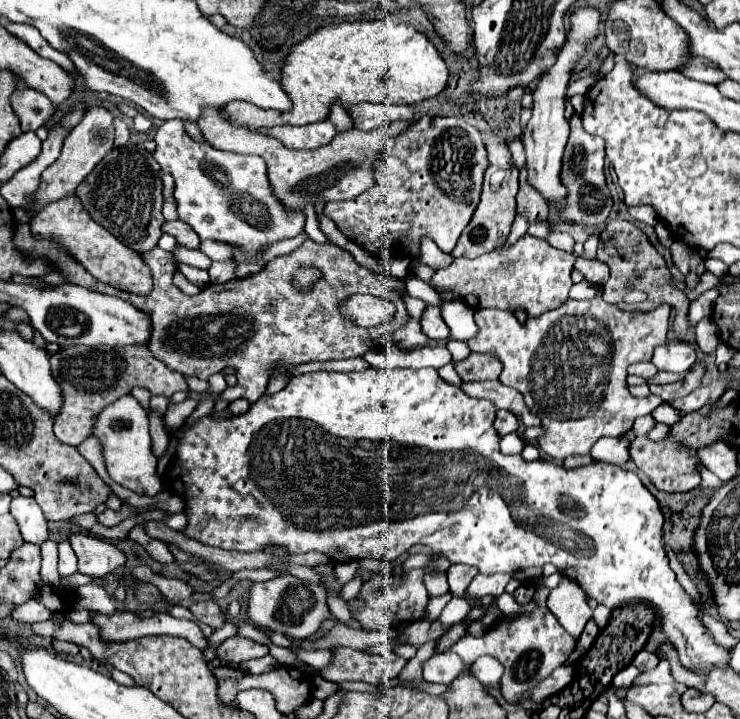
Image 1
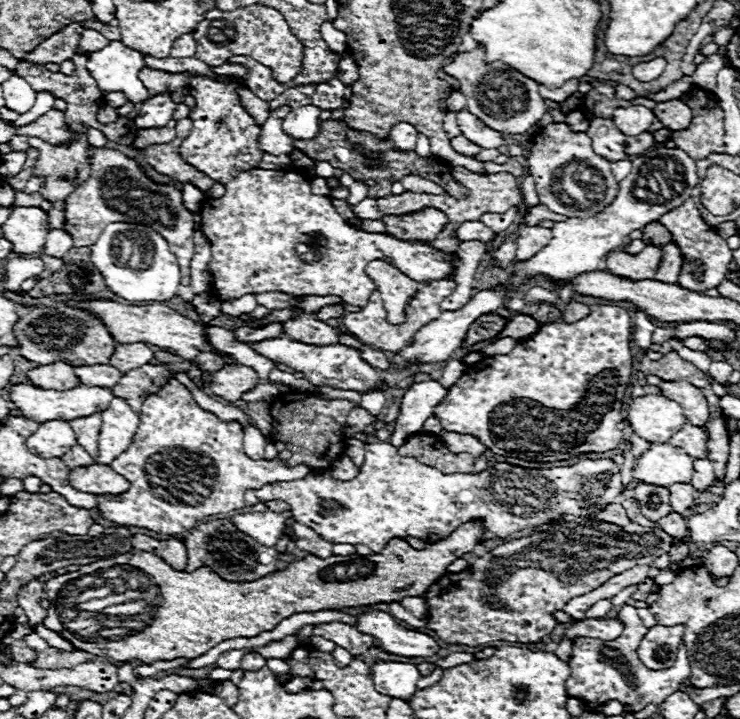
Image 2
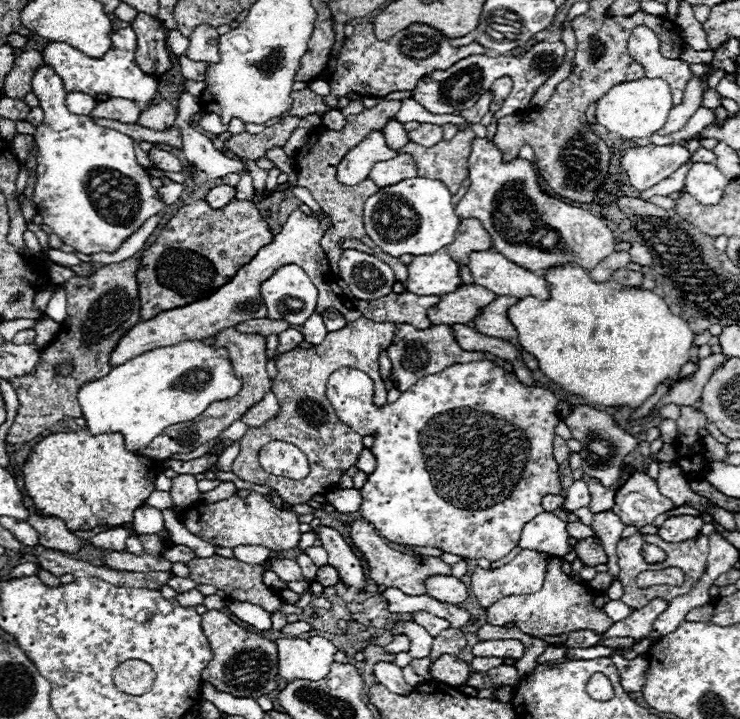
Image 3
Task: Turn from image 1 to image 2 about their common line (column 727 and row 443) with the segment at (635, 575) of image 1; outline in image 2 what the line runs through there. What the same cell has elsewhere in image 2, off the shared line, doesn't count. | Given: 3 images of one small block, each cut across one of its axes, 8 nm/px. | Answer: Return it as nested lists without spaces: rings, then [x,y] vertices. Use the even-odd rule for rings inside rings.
[[[652,442],[650,448],[636,460],[632,470],[634,478],[654,486],[672,486],[678,482],[690,482],[694,472],[694,458],[684,450],[660,442]]]

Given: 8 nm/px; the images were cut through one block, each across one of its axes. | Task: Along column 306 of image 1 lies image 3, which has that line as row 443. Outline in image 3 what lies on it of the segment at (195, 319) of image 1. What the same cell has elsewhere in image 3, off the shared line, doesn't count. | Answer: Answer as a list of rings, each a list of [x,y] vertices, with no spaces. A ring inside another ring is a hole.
[[[362,316],[338,332],[328,332],[324,342],[318,344],[316,348],[310,350],[294,348],[282,354],[276,360],[278,376],[272,384],[272,392],[276,394],[280,404],[278,416],[266,422],[264,426],[248,428],[248,432],[240,438],[240,454],[232,464],[232,472],[240,480],[260,484],[260,486],[264,484],[270,486],[288,504],[306,504],[314,494],[334,488],[338,480],[346,474],[346,470],[356,464],[364,446],[362,446],[362,436],[354,432],[350,426],[342,424],[334,414],[330,402],[326,400],[326,380],[334,370],[342,366],[358,368],[374,380],[374,404],[386,404],[386,386],[380,376],[378,356],[382,350],[390,346],[394,338],[394,330],[396,330],[394,322],[374,322]],[[272,440],[282,440],[298,446],[308,456],[310,474],[302,480],[290,480],[264,472],[262,466],[258,464],[258,452],[266,442]]]

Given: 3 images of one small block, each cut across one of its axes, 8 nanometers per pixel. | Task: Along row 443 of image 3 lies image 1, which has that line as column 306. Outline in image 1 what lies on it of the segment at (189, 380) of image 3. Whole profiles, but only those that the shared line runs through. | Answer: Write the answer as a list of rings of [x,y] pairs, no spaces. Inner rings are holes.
[[[324,118],[322,122],[306,126],[278,126],[270,130],[252,130],[252,132],[274,138],[290,150],[316,150],[332,142],[332,138],[336,136],[336,126],[330,122],[330,118]]]

